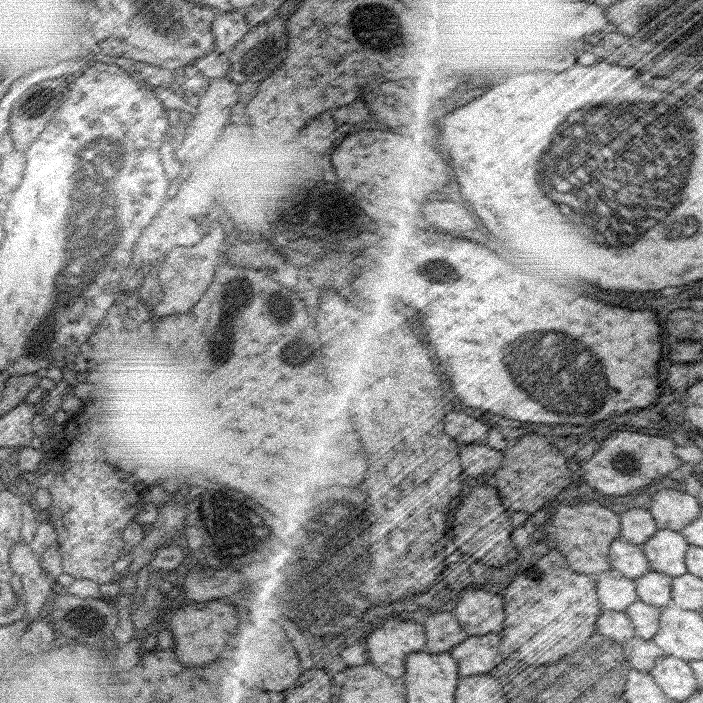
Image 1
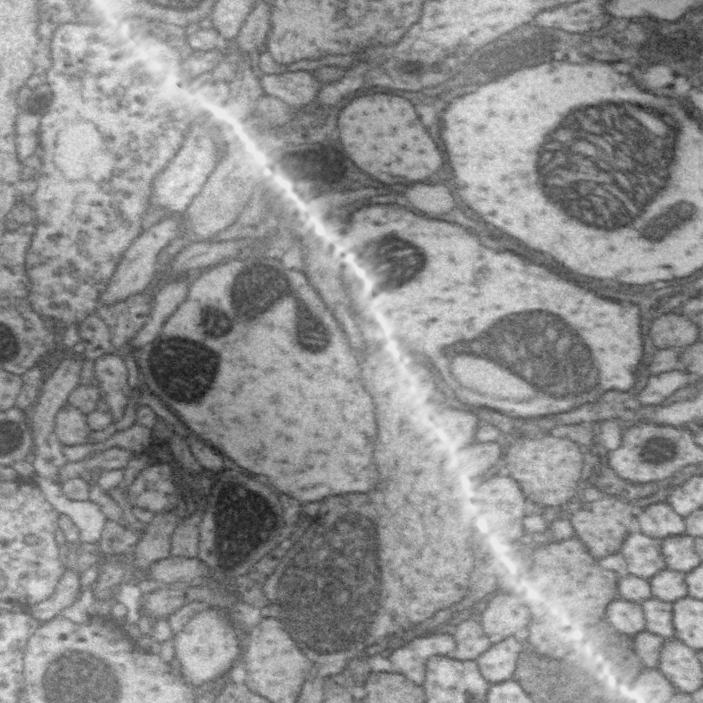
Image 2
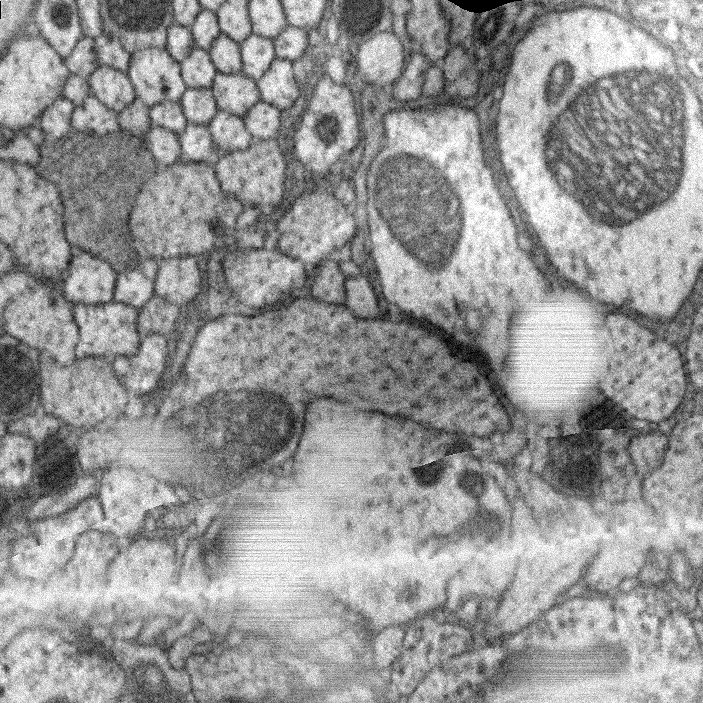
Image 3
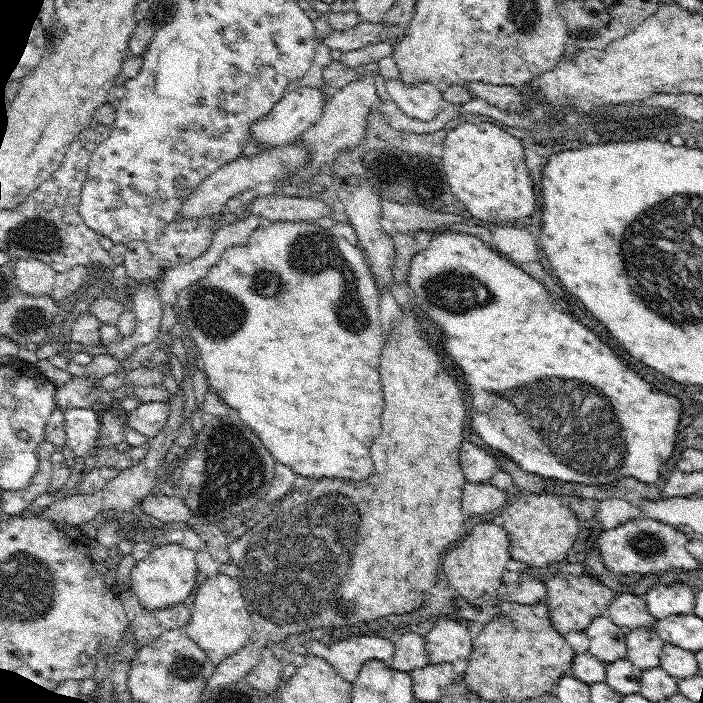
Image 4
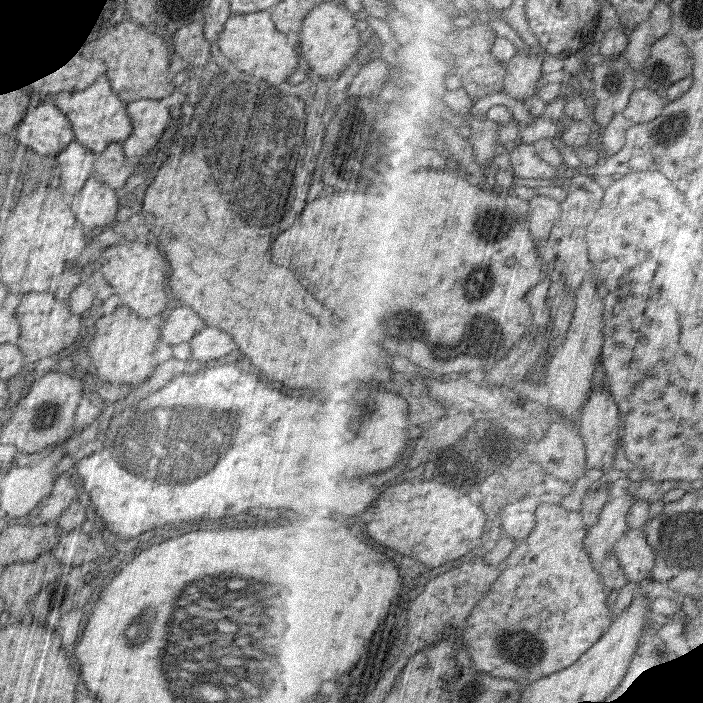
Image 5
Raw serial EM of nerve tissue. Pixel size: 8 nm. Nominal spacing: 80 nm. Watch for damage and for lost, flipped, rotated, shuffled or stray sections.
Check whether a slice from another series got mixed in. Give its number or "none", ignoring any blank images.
none

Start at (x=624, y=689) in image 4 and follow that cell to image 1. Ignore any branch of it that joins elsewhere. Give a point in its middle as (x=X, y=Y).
(x=653, y=588)

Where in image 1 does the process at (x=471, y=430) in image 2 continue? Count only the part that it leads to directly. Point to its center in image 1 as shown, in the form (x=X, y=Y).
(x=465, y=429)

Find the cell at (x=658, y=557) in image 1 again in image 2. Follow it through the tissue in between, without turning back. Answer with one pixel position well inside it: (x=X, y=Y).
(x=678, y=549)

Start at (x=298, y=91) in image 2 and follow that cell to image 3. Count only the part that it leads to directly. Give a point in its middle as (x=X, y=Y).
(x=646, y=450)

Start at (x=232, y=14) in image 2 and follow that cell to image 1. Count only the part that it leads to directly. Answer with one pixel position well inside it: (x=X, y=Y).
(x=229, y=28)

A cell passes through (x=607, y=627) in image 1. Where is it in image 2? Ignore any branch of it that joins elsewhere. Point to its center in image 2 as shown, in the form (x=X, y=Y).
(x=629, y=617)

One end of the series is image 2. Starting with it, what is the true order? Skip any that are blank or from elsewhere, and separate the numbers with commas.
2, 4, 5, 3, 1

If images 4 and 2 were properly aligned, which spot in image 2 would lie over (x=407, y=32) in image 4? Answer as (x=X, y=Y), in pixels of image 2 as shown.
(x=273, y=27)

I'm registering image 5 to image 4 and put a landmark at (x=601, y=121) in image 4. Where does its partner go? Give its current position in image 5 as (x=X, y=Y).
(x=395, y=638)

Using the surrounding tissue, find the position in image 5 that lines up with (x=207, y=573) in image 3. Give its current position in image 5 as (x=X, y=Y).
(x=368, y=105)

